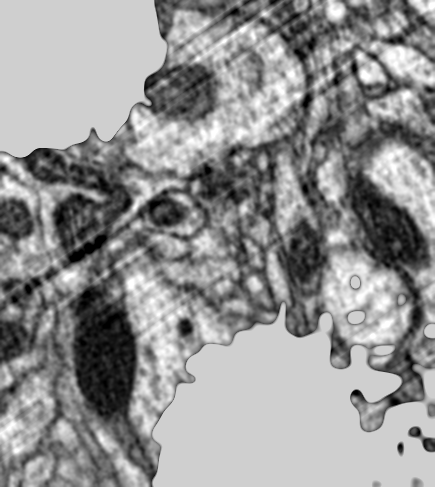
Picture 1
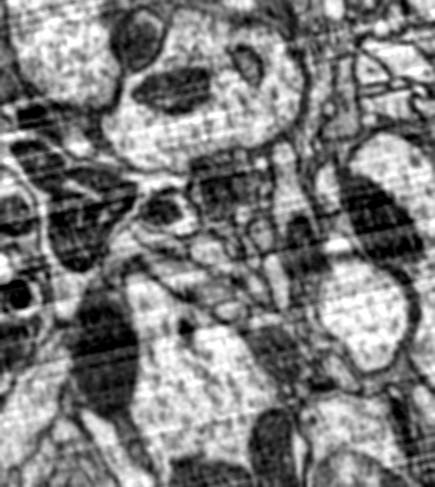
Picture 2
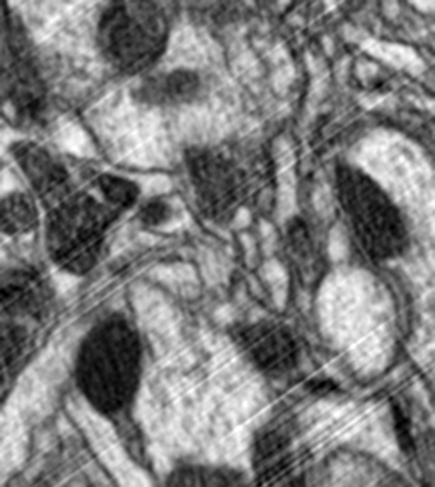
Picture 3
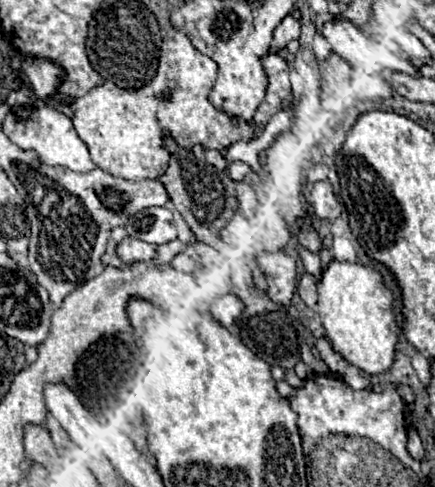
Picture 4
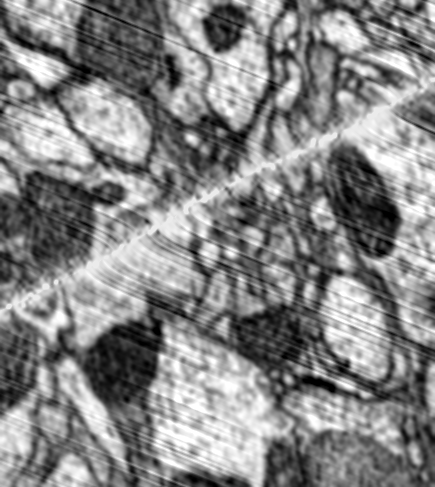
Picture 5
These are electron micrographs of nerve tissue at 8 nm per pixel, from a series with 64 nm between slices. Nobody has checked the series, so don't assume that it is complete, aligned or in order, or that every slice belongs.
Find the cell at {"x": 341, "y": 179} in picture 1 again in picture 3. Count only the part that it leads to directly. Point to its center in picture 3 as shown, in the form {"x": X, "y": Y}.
{"x": 322, "y": 201}

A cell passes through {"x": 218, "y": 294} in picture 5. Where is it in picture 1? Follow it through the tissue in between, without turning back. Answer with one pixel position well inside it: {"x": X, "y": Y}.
{"x": 211, "y": 243}

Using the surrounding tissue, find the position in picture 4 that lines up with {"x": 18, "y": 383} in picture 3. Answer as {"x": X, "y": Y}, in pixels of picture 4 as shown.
{"x": 12, "y": 392}

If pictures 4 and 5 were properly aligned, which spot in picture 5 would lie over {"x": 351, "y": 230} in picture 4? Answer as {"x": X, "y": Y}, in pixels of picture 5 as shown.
{"x": 353, "y": 235}

